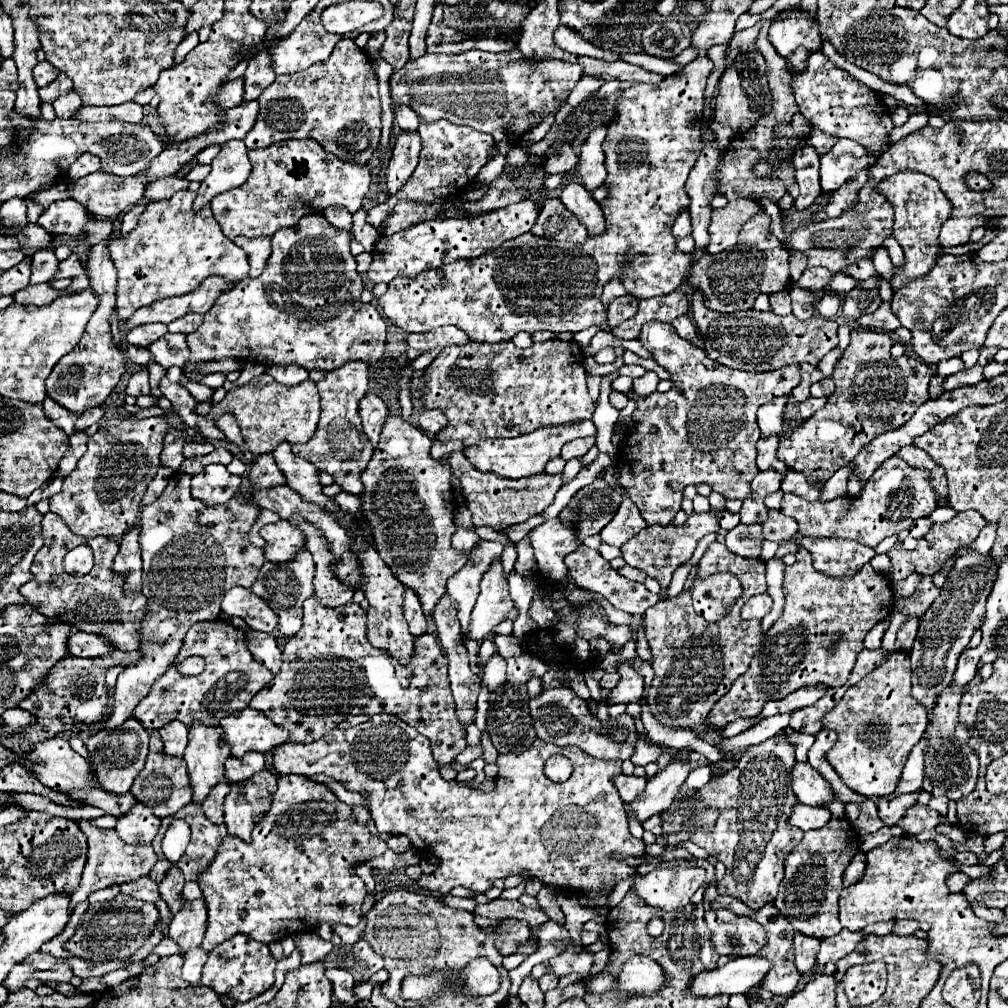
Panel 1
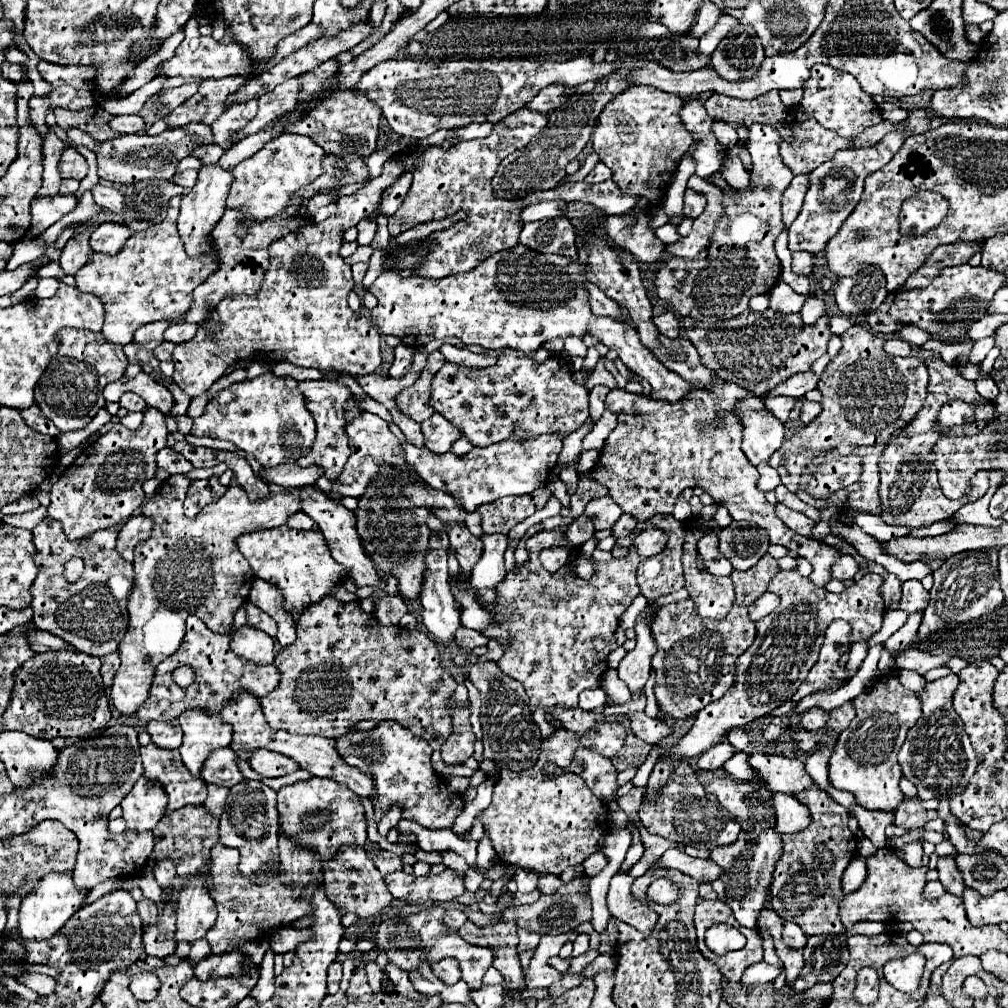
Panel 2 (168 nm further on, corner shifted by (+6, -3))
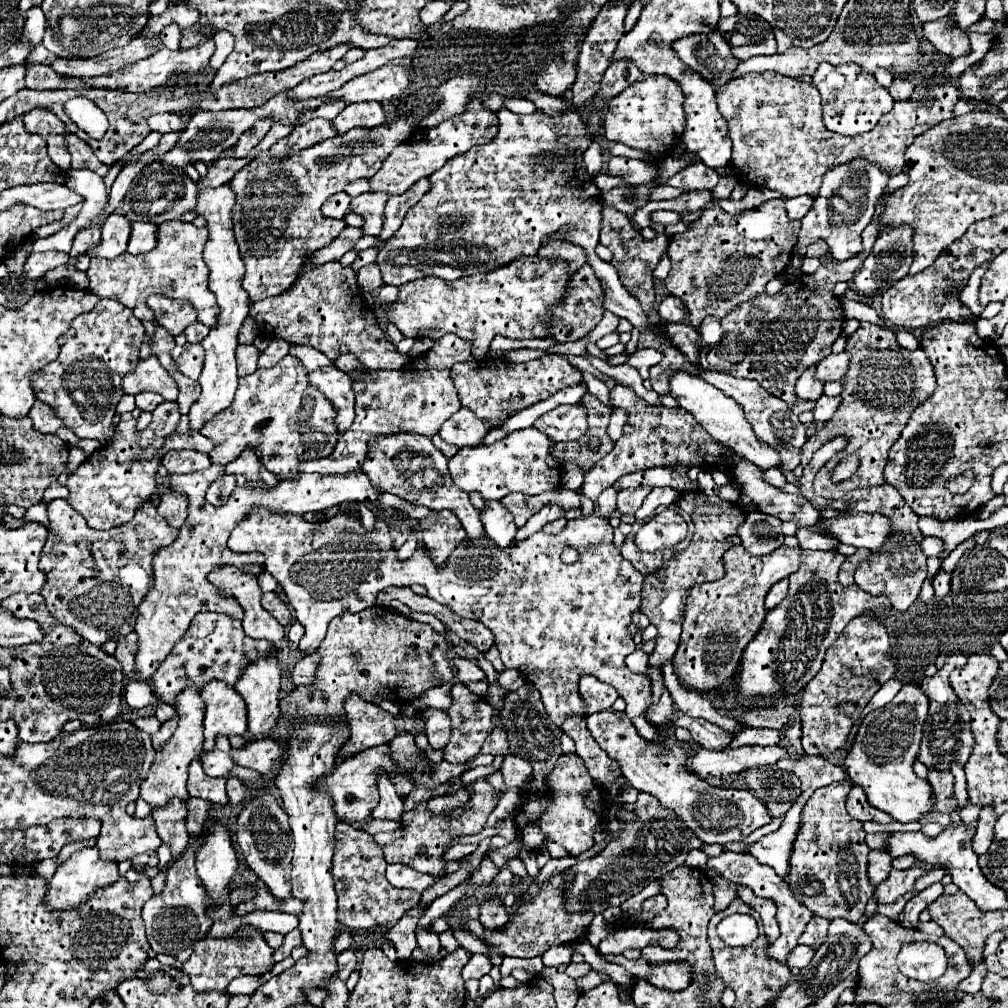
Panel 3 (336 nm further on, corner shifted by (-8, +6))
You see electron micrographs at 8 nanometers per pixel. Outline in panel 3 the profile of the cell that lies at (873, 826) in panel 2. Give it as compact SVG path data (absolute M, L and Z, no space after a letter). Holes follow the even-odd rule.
M853 786L851 788L851 792L847 796L847 812L853 818L859 818L861 822L865 822L865 820L873 820L873 822L879 822L879 824L891 824L891 822L895 822L889 814L883 814L881 810L875 810L867 802L867 796L863 794L861 786Z

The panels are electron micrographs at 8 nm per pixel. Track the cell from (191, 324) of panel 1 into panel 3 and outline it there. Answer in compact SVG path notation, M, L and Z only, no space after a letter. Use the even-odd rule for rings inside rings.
M193 322L193 324L189 324L189 326L185 328L183 334L187 336L187 342L201 342L201 340L209 334L209 328L203 326L201 322Z

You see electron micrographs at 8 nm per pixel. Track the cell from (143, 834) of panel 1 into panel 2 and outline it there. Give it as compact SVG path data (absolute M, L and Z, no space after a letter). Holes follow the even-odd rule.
M141 777L129 795L121 801L123 819L131 831L151 831L165 815L167 793L165 789L147 777Z

